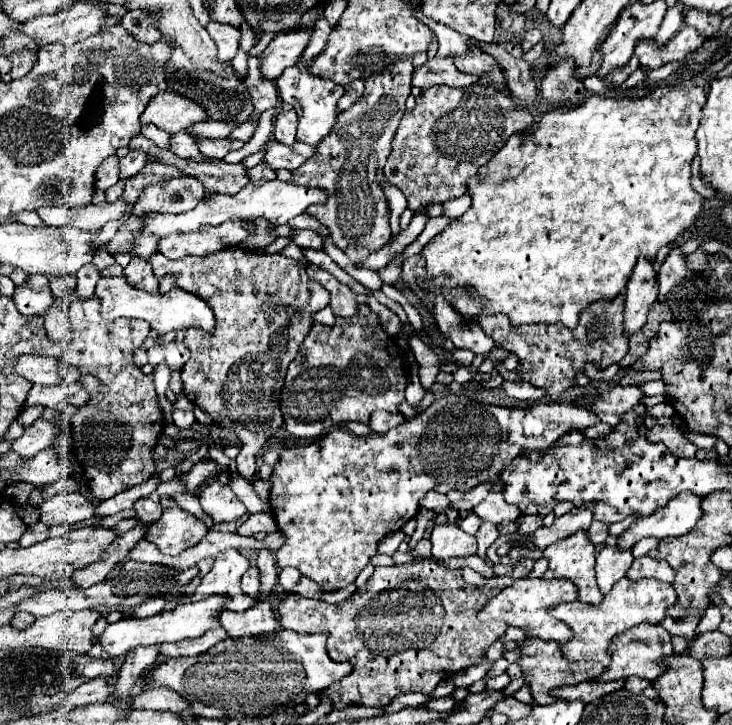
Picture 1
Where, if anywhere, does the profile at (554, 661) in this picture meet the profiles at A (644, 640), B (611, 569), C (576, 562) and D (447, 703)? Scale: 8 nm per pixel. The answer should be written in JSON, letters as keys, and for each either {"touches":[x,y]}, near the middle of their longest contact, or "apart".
{"A":{"touches":[600,674]},"B":"apart","C":"apart","D":"apart"}

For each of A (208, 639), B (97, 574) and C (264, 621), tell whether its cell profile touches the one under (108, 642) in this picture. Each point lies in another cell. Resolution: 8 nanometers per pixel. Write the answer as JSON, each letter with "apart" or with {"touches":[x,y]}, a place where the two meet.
{"A":{"touches":[189,637]},"B":"apart","C":{"touches":[219,618]}}

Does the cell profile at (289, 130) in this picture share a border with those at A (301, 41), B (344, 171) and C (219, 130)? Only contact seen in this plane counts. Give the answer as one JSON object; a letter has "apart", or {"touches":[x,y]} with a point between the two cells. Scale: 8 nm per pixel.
{"A":"apart","B":"apart","C":"apart"}

